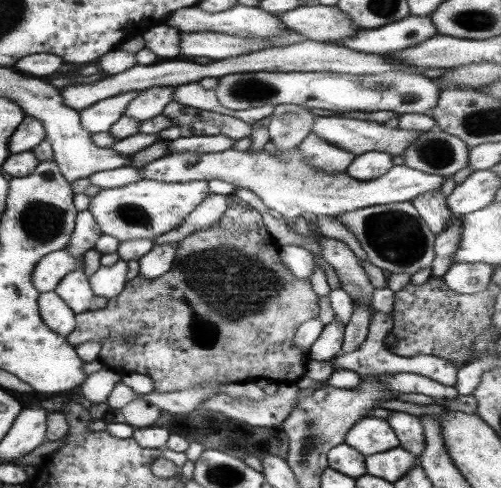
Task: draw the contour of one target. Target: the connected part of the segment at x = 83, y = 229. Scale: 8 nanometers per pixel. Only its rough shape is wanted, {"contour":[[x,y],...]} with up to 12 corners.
{"contour":[[89,209],[79,211],[65,249],[79,259],[102,235]]}

